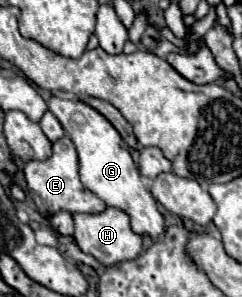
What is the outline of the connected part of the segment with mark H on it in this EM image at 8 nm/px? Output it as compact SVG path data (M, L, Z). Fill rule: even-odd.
M106 208L100 214L74 214L74 240L82 248L82 252L92 254L104 266L132 260L142 250L142 238L132 232L128 214L118 208Z

